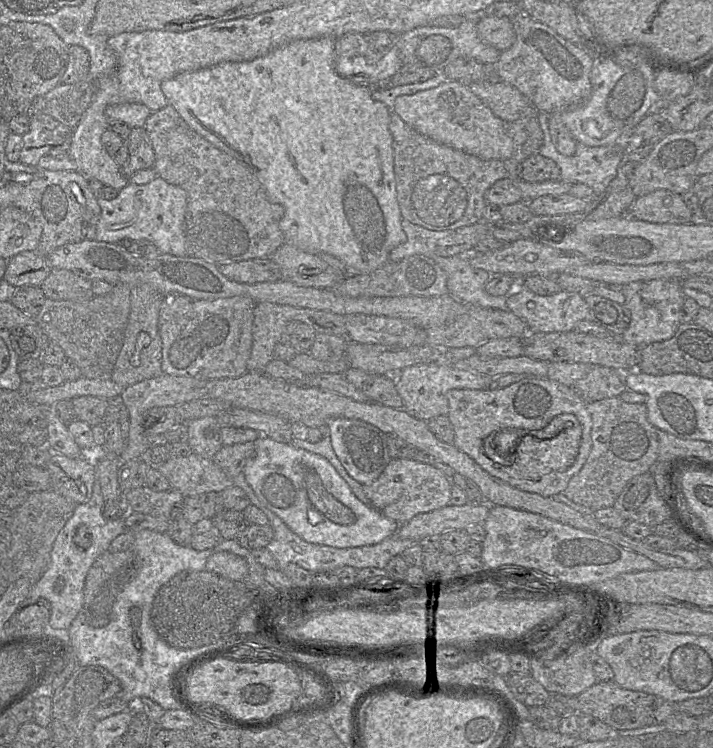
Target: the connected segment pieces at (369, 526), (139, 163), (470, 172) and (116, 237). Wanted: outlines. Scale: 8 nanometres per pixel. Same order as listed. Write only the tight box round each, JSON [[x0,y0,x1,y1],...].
[[243,436,401,548],[121,127,155,178],[389,112,508,231],[96,176,189,256]]

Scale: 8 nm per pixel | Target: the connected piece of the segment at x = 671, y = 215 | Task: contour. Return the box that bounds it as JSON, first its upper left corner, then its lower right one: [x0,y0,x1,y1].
[626,189,694,224]

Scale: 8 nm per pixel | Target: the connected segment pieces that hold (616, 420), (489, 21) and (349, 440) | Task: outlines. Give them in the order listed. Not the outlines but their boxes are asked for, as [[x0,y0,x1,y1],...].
[[563,397,658,511],[477,16,516,52],[327,418,391,484]]

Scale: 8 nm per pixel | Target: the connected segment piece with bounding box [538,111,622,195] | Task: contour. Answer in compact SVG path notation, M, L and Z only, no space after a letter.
M542 111L538 112L539 125L543 132L543 144L538 154L552 159L558 165L560 169L560 180L571 184L585 184L592 188L597 195L602 194L617 175L618 165L622 158L620 148L617 144L591 147L578 142L573 155L563 155L555 148L551 141L548 128L549 115L549 113Z

